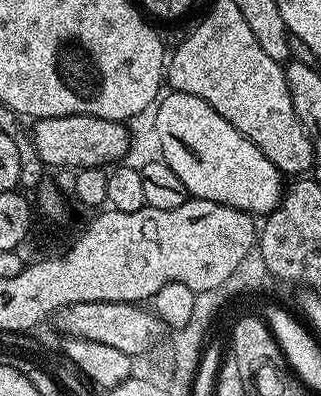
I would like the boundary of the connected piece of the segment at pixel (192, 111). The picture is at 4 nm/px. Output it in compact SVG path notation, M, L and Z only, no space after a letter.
M167 92L158 99L154 114L155 134L159 137L160 148L163 149L162 161L167 162L173 172L177 172L177 177L181 179L181 184L185 184L190 197L213 200L217 204L232 206L252 216L266 216L274 210L285 189L284 175L272 164L269 156L265 156L261 148L257 148L257 144L237 132L237 128L233 128L229 120L225 120L213 107L205 104L205 100L192 94Z

